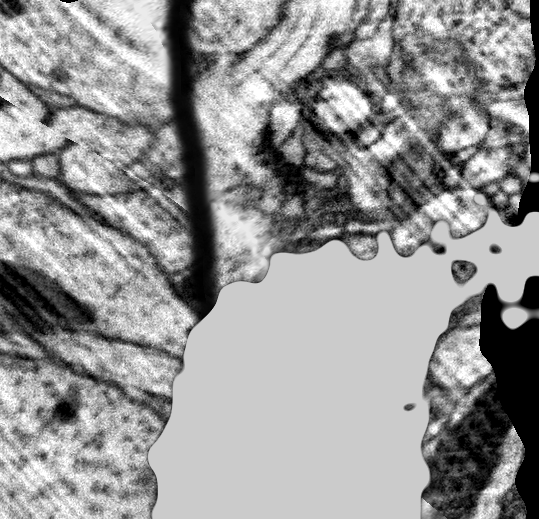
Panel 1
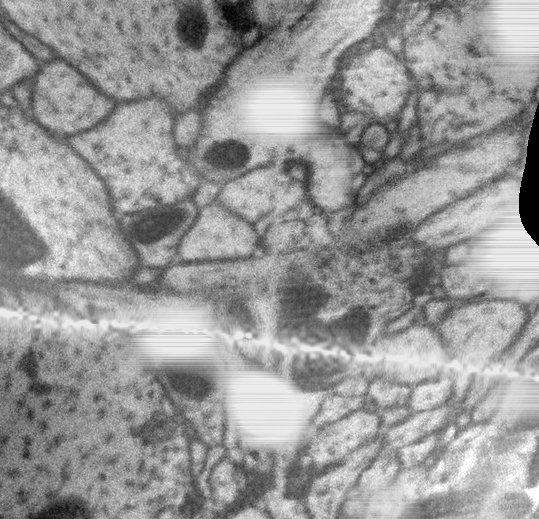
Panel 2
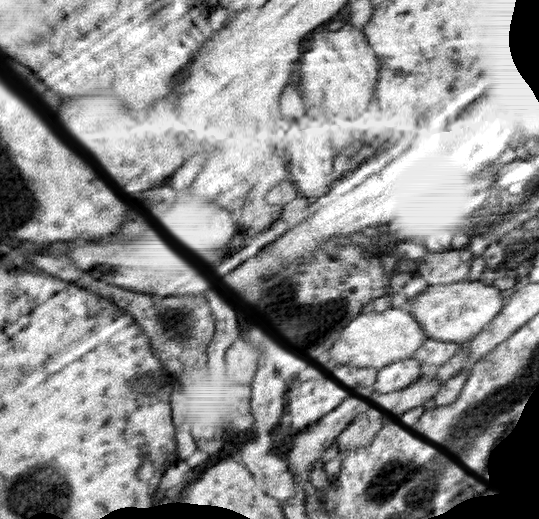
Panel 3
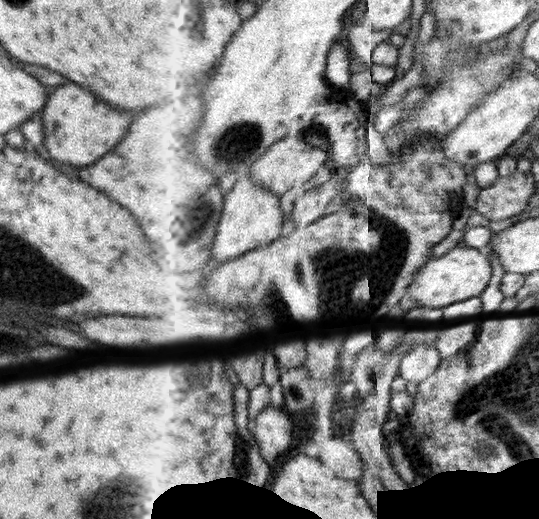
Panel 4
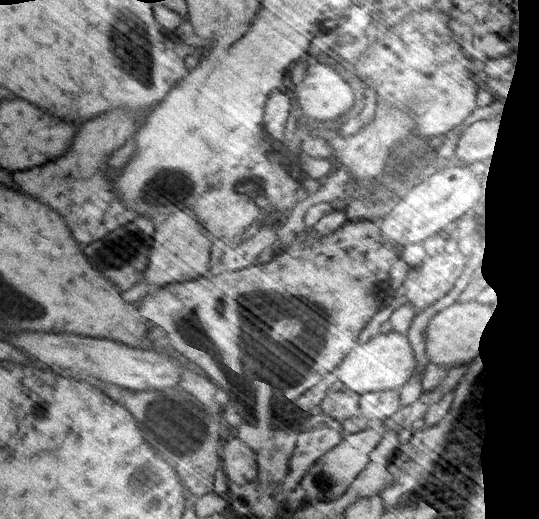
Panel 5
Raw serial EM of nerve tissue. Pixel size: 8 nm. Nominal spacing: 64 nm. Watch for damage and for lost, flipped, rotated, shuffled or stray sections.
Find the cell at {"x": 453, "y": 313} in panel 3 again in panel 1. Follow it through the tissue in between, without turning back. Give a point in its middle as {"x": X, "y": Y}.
{"x": 466, "y": 357}

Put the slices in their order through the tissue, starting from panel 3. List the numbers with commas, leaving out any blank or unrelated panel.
3, 2, 4, 5, 1

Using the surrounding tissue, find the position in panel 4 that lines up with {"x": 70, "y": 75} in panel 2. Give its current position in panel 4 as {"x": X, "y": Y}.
{"x": 73, "y": 98}

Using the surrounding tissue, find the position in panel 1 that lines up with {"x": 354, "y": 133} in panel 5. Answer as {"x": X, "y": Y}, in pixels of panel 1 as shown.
{"x": 363, "y": 147}

